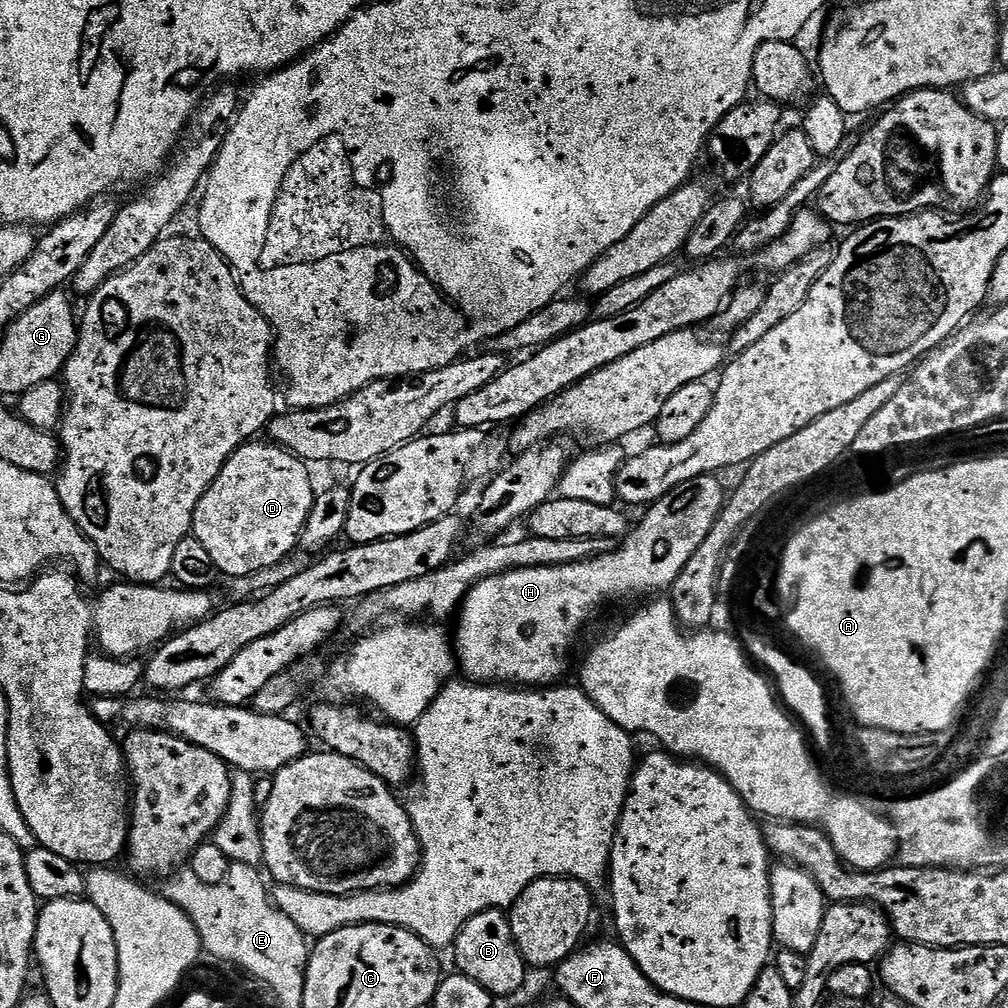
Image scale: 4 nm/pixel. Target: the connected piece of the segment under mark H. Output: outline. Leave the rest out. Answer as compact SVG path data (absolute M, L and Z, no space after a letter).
M716 474L699 476L680 487L670 490L661 500L647 509L640 525L633 527L622 543L612 552L573 564L540 565L533 568L514 568L497 576L487 577L469 589L458 608L460 621L454 632L454 656L458 668L469 681L497 686L552 686L564 676L568 668L568 651L580 636L580 631L599 614L600 608L615 600L628 600L631 596L656 594L659 588L671 589L682 574L682 566L690 562L690 554L702 546L706 534L724 508L726 488L720 485Z

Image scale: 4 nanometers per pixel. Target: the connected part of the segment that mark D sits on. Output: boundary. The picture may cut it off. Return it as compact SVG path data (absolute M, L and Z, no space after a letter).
M260 442L243 444L224 463L218 478L214 478L206 494L202 494L192 515L191 535L202 542L210 558L214 558L214 566L218 566L221 574L228 578L254 574L263 567L272 567L297 551L300 535L318 495L317 489L312 489L312 476L305 461L275 443L256 443Z

